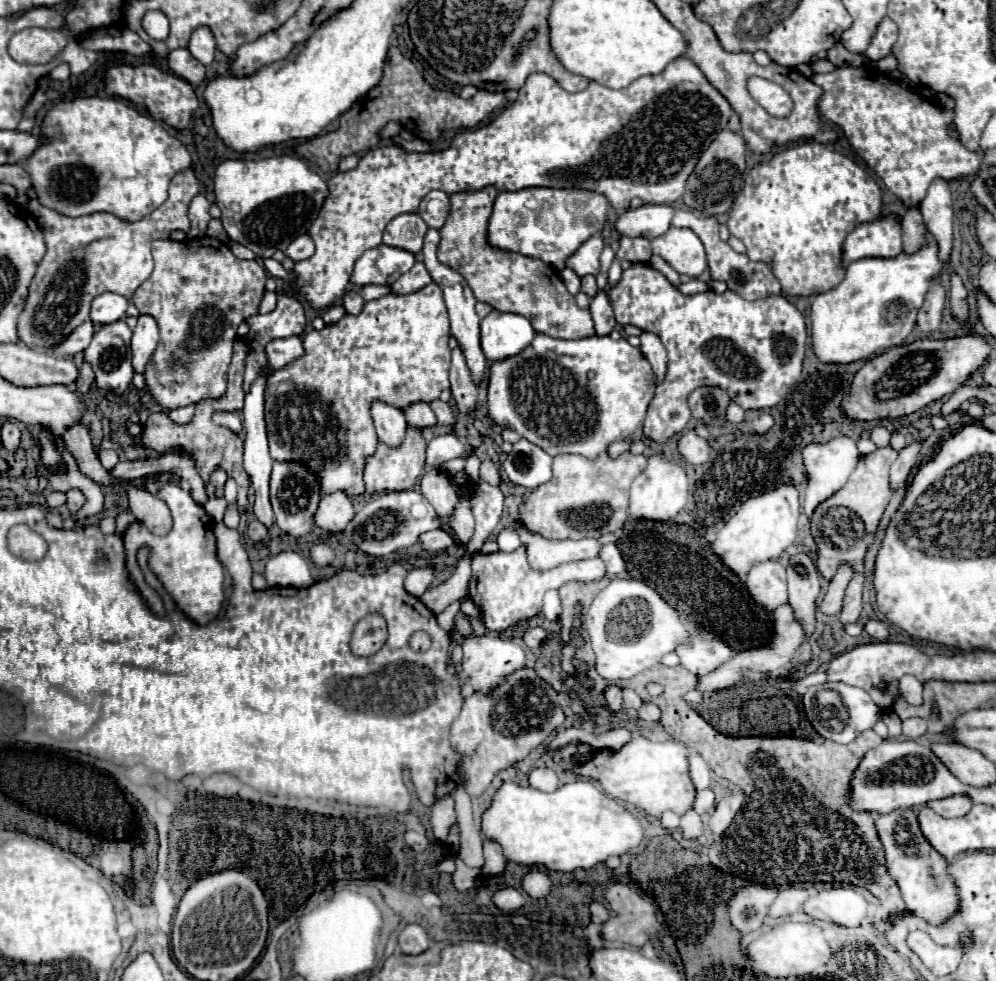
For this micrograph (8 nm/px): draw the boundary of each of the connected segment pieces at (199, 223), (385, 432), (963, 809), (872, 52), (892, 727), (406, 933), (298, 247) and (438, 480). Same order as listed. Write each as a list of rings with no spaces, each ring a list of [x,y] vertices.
[[[204,195],[196,197],[190,205],[190,229],[188,229],[188,237],[194,239],[194,237],[204,237],[206,235],[206,227],[210,223],[210,215],[208,215],[208,199]]]
[[[372,405],[372,417],[376,421],[376,431],[378,431],[378,439],[382,443],[386,443],[388,447],[400,447],[404,443],[406,437],[406,419],[404,413],[400,413],[400,409],[392,409],[390,405]]]
[[[964,793],[960,795],[952,795],[946,799],[938,799],[938,801],[928,801],[928,807],[942,815],[942,817],[962,817],[972,809],[972,799]]]
[[[884,17],[878,27],[876,27],[876,33],[874,37],[870,39],[870,45],[866,47],[864,55],[872,61],[878,61],[882,57],[886,57],[892,49],[892,45],[896,43],[896,37],[898,37],[898,27],[896,23],[890,19],[890,17]]]
[[[886,713],[882,719],[888,725],[888,737],[890,739],[896,739],[896,737],[902,735],[902,721],[900,721],[900,717],[896,713]]]
[[[406,925],[398,937],[404,955],[420,955],[430,947],[430,939],[420,925]]]
[[[300,235],[300,237],[296,237],[296,241],[292,241],[292,243],[288,245],[288,249],[286,249],[286,255],[288,255],[294,263],[312,257],[312,253],[314,253],[314,241],[310,239],[310,235]]]
[[[428,469],[424,473],[424,477],[422,477],[420,487],[422,487],[422,495],[430,501],[430,505],[440,515],[442,529],[446,529],[454,537],[454,533],[446,527],[446,519],[452,513],[452,509],[454,509],[454,505],[458,501],[456,489],[450,483],[450,477],[444,471],[440,471],[440,469]]]

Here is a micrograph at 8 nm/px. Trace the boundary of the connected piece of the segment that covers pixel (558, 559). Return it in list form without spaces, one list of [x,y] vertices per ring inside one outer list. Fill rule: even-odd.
[[[516,523],[516,531],[520,533],[522,543],[526,545],[528,563],[532,569],[552,569],[556,565],[562,565],[566,561],[576,559],[594,559],[600,555],[602,543],[598,539],[564,539],[564,541],[552,541],[546,537],[540,537],[536,533],[530,533],[524,525]]]

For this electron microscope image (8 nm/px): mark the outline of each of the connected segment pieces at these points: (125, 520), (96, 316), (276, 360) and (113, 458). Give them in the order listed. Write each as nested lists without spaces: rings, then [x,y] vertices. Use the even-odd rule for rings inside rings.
[[[128,510],[120,512],[116,517],[116,535],[122,537],[124,531],[126,531],[132,523],[136,523],[136,517],[134,517],[132,513]]]
[[[102,293],[92,301],[90,321],[94,325],[108,325],[120,321],[126,313],[126,307],[128,307],[126,297],[120,297],[118,293]]]
[[[300,337],[272,339],[270,343],[266,343],[264,351],[266,351],[268,363],[272,365],[272,369],[280,369],[280,367],[284,367],[288,361],[294,361],[296,357],[300,357],[300,353],[304,353],[304,349],[302,349],[302,339],[300,339]]]
[[[102,449],[102,451],[98,453],[98,457],[100,457],[100,461],[102,461],[102,465],[104,465],[106,469],[112,469],[112,467],[118,463],[118,453],[116,453],[114,449]]]

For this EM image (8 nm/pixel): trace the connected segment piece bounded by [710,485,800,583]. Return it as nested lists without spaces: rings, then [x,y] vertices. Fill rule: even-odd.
[[[782,485],[772,493],[762,493],[760,497],[750,497],[738,509],[738,513],[718,531],[716,539],[710,543],[712,553],[744,583],[748,571],[764,561],[778,559],[796,541],[796,521],[800,513],[798,491],[792,485]]]

